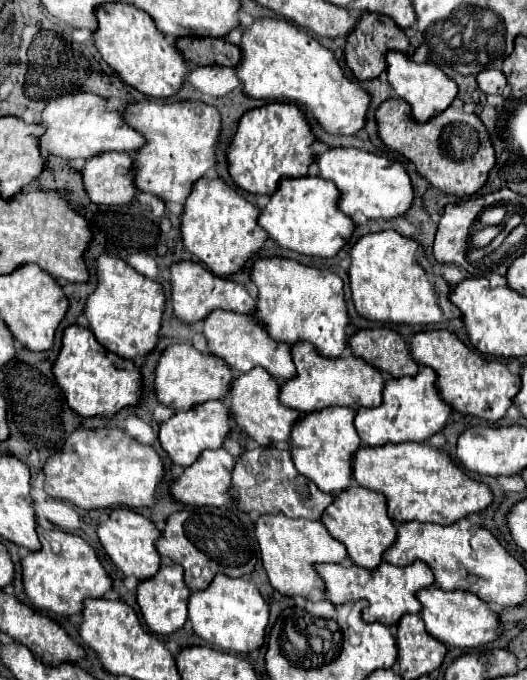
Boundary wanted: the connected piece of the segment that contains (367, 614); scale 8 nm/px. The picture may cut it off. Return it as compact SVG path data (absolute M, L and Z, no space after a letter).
M420 560L406 568L398 568L398 566L390 566L388 562L382 562L376 570L368 570L346 562L346 564L320 564L316 566L316 570L326 584L326 598L332 604L366 600L366 606L362 608L362 620L382 622L386 626L398 624L398 618L402 618L404 614L418 614L422 604L418 602L416 594L434 584L434 574L430 574L430 566L426 566L426 562Z

